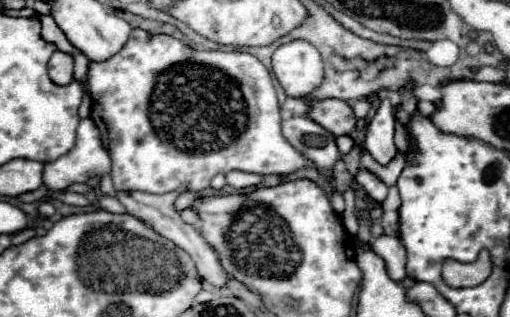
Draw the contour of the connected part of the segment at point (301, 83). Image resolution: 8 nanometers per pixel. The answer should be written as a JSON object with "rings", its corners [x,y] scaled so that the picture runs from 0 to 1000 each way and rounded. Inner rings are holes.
{"rings":[[[571,129],[535,167],[535,230],[563,306],[602,306],[633,256],[633,192],[610,136]]]}

